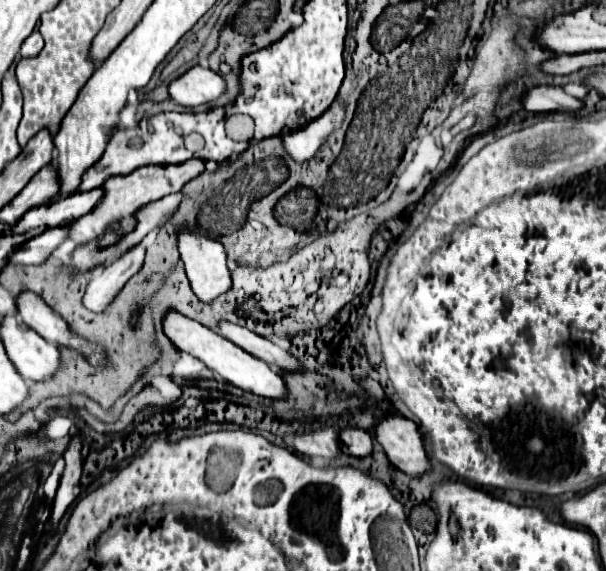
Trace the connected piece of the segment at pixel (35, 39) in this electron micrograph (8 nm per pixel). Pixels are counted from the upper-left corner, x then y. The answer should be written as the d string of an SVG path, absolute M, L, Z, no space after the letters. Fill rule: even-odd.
M34 30L26 40L24 40L24 44L22 44L22 50L20 50L20 54L24 56L24 58L30 58L30 56L36 56L40 50L42 50L42 46L44 46L44 40L42 40L42 34L38 32L38 30Z

